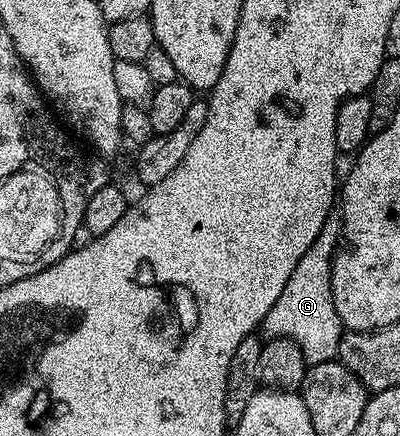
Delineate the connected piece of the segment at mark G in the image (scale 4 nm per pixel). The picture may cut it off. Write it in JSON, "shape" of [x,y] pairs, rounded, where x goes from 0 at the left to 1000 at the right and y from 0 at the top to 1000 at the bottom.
{"shape":[[[833,482],[815,500],[795,546],[785,546],[785,564],[775,564],[775,573],[765,573],[765,583],[745,592],[745,610],[735,610],[725,647],[715,647],[705,674],[695,674],[695,693],[675,702],[655,745],[663,773],[703,771],[745,784],[755,821],[765,821],[773,839],[843,823],[840,805],[855,768],[855,745],[845,729],[845,711],[835,711],[828,638],[830,603],[853,567],[858,528],[860,507],[853,489]]]}

